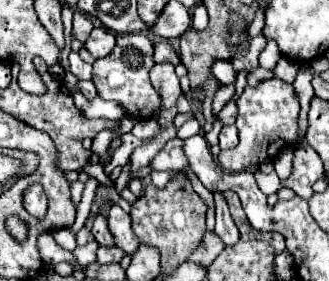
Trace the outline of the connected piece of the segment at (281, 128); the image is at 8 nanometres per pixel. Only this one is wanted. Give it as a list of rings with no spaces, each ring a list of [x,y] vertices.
[[[271,78],[261,80],[257,86],[247,86],[237,100],[237,130],[239,130],[239,144],[231,150],[221,150],[217,162],[223,170],[229,172],[255,172],[261,164],[273,162],[283,150],[293,148],[305,142],[305,136],[299,134],[299,98],[291,84]]]

